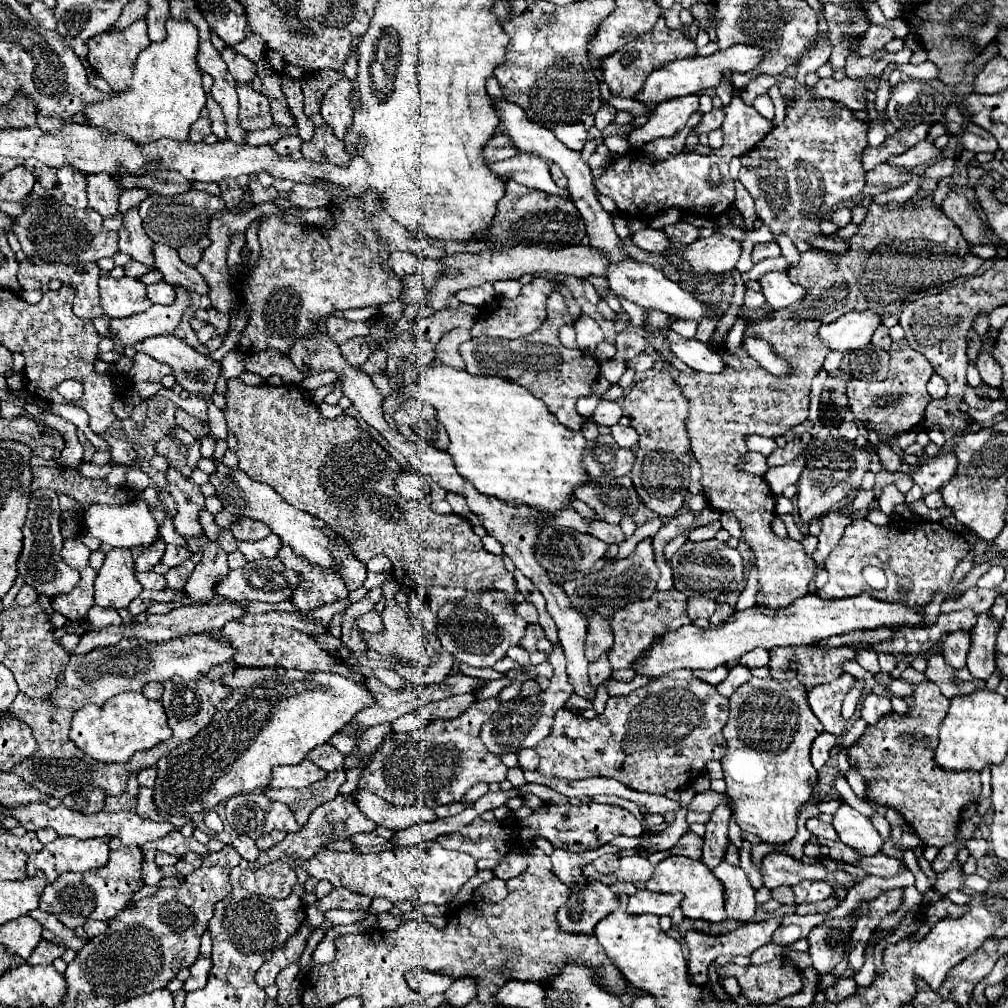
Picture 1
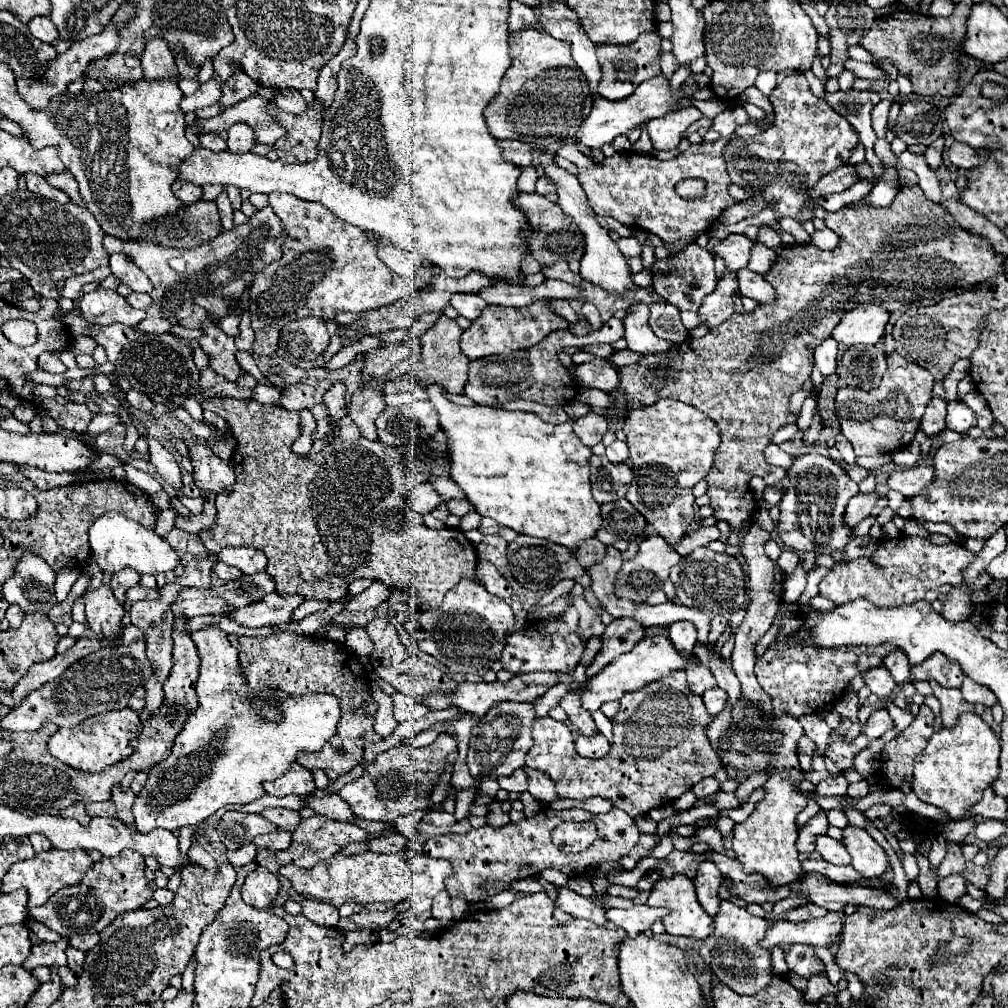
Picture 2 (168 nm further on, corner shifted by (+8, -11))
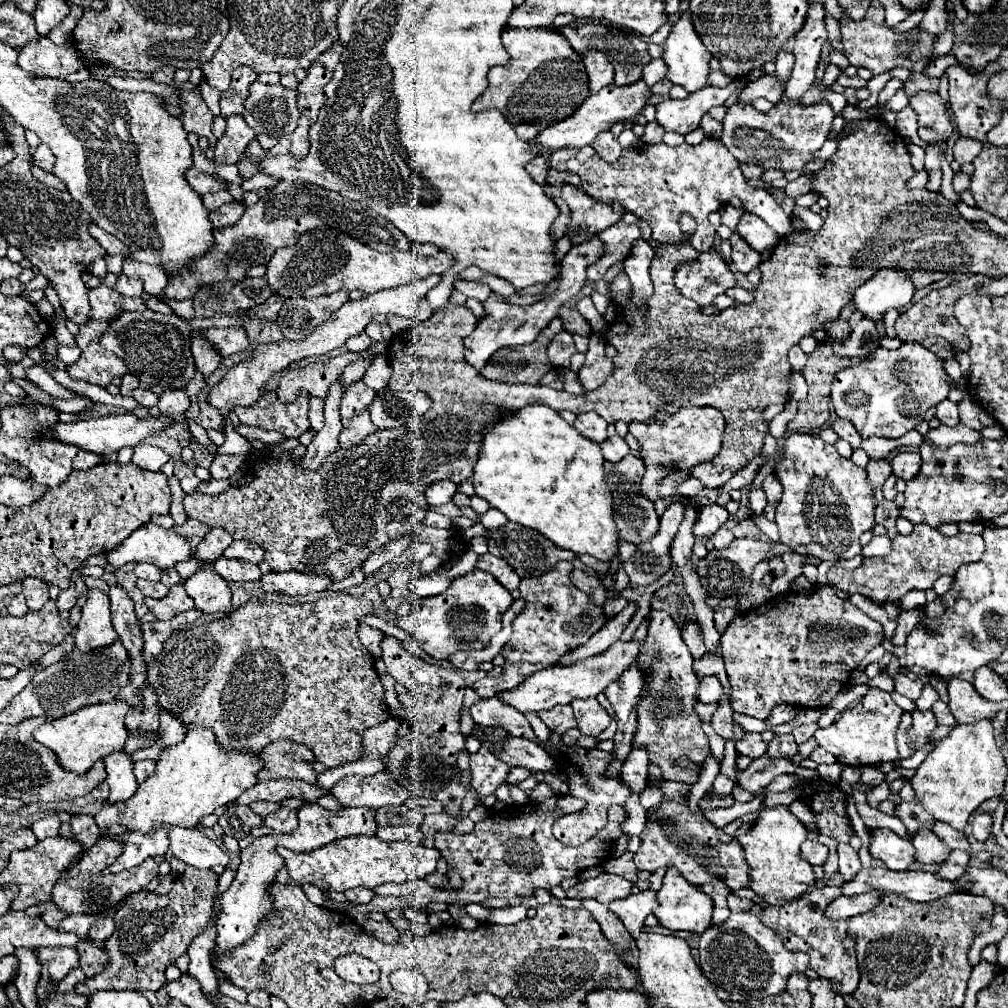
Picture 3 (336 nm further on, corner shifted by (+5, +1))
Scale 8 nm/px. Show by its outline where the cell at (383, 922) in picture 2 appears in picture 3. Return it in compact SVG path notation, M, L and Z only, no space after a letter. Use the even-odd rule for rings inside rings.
M571 795L549 798L545 804L530 804L521 806L515 816L497 818L495 826L489 826L487 818L477 822L473 832L455 834L455 832L435 832L435 848L439 848L441 856L447 860L447 866L461 876L461 888L453 890L449 884L443 890L435 890L431 894L431 902L457 904L457 902L477 902L479 892L497 898L511 898L515 894L531 896L533 888L551 890L561 884L563 878L577 876L581 870L589 866L597 866L607 858L605 854L611 850L611 844L623 834L623 822L627 820L627 812L621 804L609 808L607 826L593 836L583 846L571 848L563 846L551 834L551 818L555 812L555 800L558 806L563 805L563 815L579 812L585 807L585 801ZM571 798L570 802L566 799ZM572 801L572 802L571 802ZM562 802L568 803L564 806ZM570 810L570 812L569 812Z

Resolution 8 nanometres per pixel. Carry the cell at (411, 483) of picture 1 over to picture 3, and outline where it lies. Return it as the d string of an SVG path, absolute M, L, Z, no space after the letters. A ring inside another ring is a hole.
M439 480L435 484L431 484L427 488L427 502L429 506L441 506L447 504L449 498L453 498L453 494L457 492L457 486L449 480Z

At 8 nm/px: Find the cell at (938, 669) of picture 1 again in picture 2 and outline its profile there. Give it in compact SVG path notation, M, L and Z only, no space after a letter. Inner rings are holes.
M930 680L930 686L934 690L934 696L940 700L942 706L942 722L946 728L952 728L958 724L958 716L964 712L976 712L974 704L968 704L962 698L962 692L956 688L942 688L940 684L936 684L934 680Z

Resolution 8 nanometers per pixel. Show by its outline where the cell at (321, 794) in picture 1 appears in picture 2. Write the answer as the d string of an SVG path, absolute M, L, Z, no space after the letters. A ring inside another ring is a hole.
M266 808L260 812L260 816L264 816L272 824L276 824L278 828L288 830L288 832L294 832L296 826L300 824L300 814L296 810L288 810L288 808Z

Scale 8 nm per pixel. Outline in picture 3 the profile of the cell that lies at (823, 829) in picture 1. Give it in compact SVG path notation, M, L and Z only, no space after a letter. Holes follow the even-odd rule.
M837 844L837 854L839 854L839 872L843 880L853 880L855 874L861 870L859 854L851 848L851 844Z

